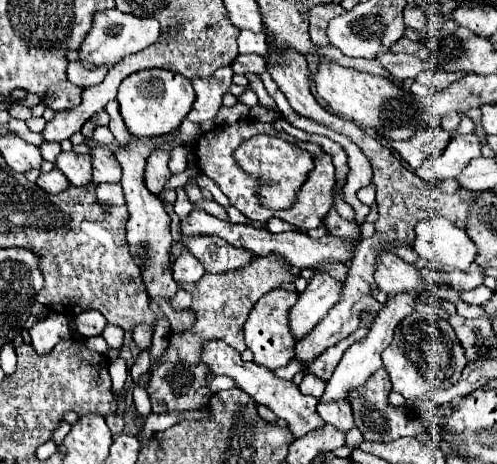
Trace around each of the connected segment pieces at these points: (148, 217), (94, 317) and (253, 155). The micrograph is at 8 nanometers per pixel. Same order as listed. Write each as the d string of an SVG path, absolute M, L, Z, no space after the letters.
M175 131L175 133L169 133L169 135L163 135L163 137L149 137L149 139L141 139L141 137L131 137L131 141L127 143L127 145L121 145L117 151L115 151L115 157L117 157L117 161L119 161L119 165L123 167L123 179L121 179L121 185L123 185L123 191L125 191L125 201L127 201L127 209L129 209L129 221L127 221L127 243L129 243L129 253L131 253L131 257L133 257L133 261L135 261L135 265L139 265L139 269L141 269L141 275L143 275L143 283L145 283L145 289L147 289L147 295L159 305L159 309L165 313L165 317L167 317L167 321L169 321L169 327L171 327L171 335L175 335L175 333L185 333L185 331L191 331L191 325L193 325L193 317L195 317L195 313L191 313L191 309L185 309L185 311L181 311L181 313L175 313L175 309L171 307L171 299L175 297L175 293L177 293L177 283L173 281L173 277L171 277L171 259L169 259L169 247L171 247L171 233L169 233L169 223L171 223L171 219L169 219L169 215L165 213L165 209L163 209L163 203L143 185L143 169L145 169L145 161L147 161L147 157L149 157L149 153L151 153L151 149L155 149L159 143L167 143L167 141L171 141L175 135L177 135L179 131Z
M83 311L75 317L75 331L83 337L101 335L107 325L107 319L99 311Z
M255 135L249 141L245 141L235 151L235 159L245 171L261 177L263 205L267 205L271 209L291 207L299 185L305 181L307 173L313 169L313 157L307 151L303 151L279 137L269 137L269 135Z

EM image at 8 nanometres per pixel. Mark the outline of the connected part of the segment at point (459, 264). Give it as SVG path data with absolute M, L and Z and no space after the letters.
M435 217L419 221L415 225L415 233L417 239L413 249L417 255L443 267L467 269L477 255L477 247L467 237L465 229L459 229L449 219Z

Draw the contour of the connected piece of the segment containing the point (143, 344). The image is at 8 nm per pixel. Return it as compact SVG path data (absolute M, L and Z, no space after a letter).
M139 325L133 329L133 341L137 343L139 351L145 351L149 347L151 335L153 335L153 329L149 325Z

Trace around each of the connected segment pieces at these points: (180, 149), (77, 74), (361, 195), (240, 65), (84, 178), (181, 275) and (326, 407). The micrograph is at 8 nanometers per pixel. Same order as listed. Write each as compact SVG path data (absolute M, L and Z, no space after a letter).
M175 145L171 149L171 161L169 161L169 169L171 173L181 173L187 169L187 147L185 145Z
M79 61L69 63L69 81L79 85L79 87L91 87L97 85L99 81L103 81L103 77L109 71L109 65L101 65L99 69L83 69L83 65L79 65Z
M367 185L367 187L363 187L361 191L357 192L357 198L366 205L373 205L376 203L376 191L375 185Z
M239 55L235 61L233 61L233 71L235 73L247 73L247 71L253 71L253 73L263 73L265 71L265 59L261 55Z
M75 151L61 153L55 165L65 173L65 177L75 187L85 187L91 183L91 155L81 155Z
M187 249L173 261L173 275L177 275L177 283L181 283L181 285L199 281L203 277L203 273L205 273L203 265Z
M323 403L323 405L317 405L317 413L321 415L321 419L325 423L337 427L343 433L347 433L355 427L349 403Z

